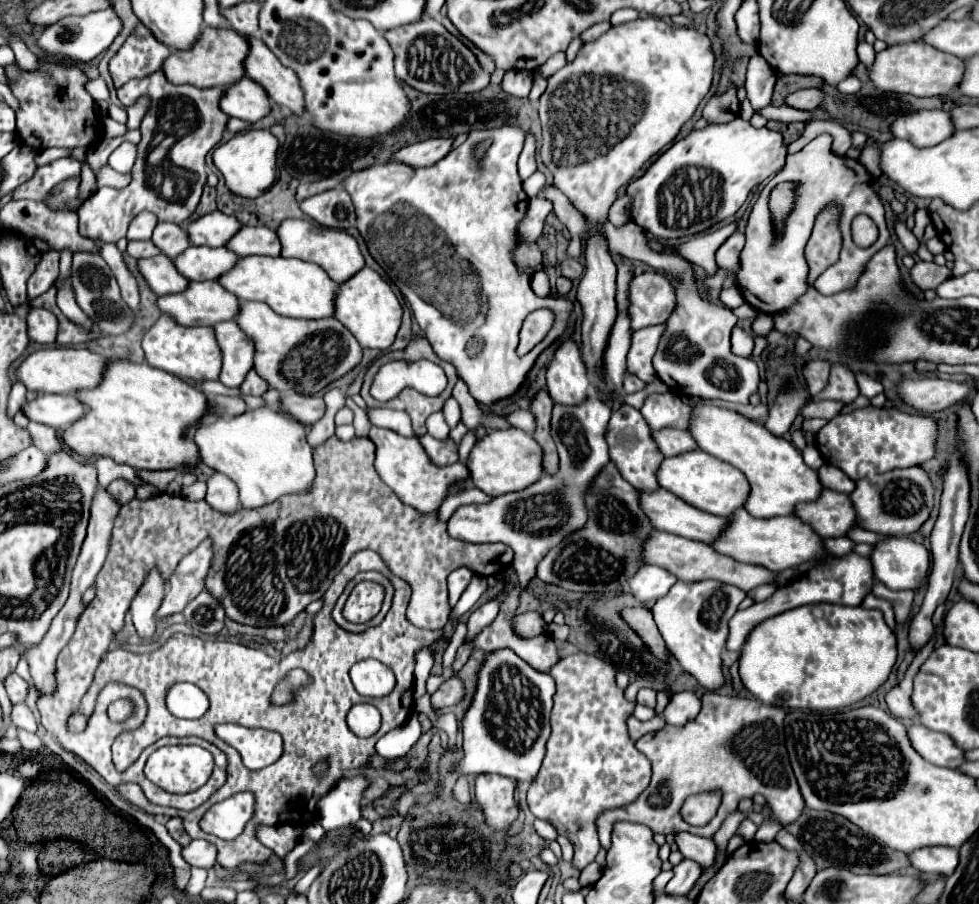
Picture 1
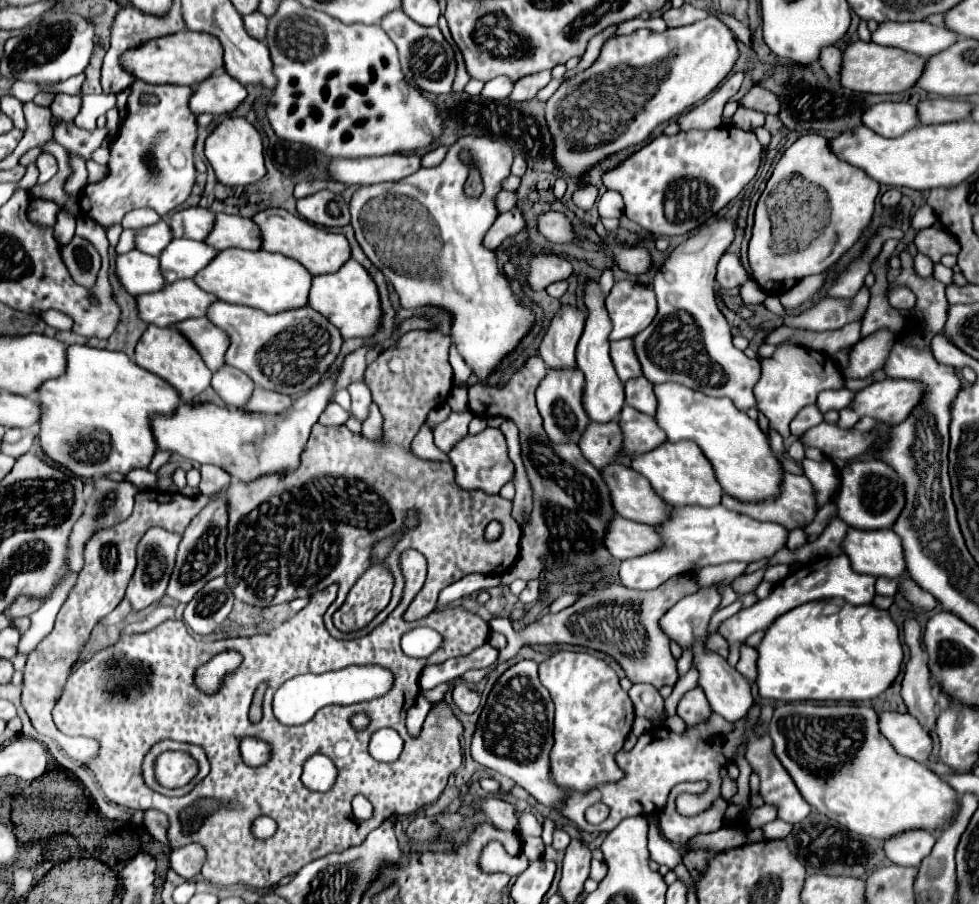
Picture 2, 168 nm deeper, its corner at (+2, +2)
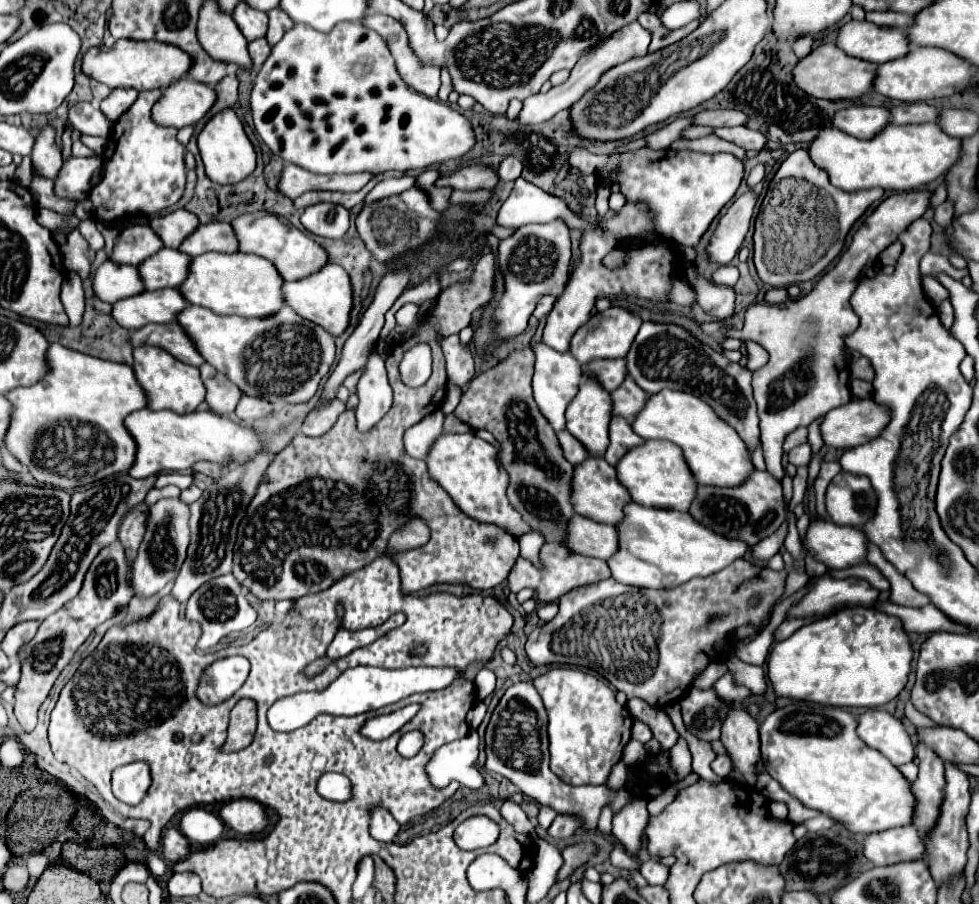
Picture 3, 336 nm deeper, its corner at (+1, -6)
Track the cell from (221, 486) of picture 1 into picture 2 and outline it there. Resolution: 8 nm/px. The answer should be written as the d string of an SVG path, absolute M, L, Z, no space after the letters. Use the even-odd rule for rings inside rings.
M200 465L200 473L202 473L200 481L202 495L212 495L222 487L228 487L232 481L232 477L224 469L218 469L216 465Z

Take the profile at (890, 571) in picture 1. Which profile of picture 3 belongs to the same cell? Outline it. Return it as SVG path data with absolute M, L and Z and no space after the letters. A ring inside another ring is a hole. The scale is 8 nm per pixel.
M819 519L809 525L805 547L829 569L847 569L855 563L867 561L867 541L869 539L863 529L841 527L833 521Z

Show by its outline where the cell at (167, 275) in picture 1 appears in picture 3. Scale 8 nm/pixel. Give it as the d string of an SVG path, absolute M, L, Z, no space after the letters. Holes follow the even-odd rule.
M105 261L93 275L93 289L101 301L115 303L131 297L131 293L143 293L145 285L135 265Z

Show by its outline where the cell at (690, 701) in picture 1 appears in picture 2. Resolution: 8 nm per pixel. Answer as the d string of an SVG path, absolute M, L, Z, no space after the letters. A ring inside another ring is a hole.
M700 687L688 691L682 699L680 699L680 705L678 705L678 713L686 713L686 715L696 715L696 725L700 723L706 723L712 715L710 711L710 705L706 701L706 695L702 693Z

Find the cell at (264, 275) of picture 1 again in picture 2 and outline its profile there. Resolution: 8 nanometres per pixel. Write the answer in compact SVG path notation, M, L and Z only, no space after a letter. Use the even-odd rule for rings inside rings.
M224 249L218 257L214 257L214 261L210 261L210 265L206 265L206 269L202 269L202 273L198 273L198 277L194 277L194 283L220 301L262 309L266 313L278 313L308 303L312 275L298 261L278 253L264 249Z

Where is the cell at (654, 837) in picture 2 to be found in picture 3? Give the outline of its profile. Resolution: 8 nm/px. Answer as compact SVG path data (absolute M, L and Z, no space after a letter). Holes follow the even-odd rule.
M647 859L645 863L641 863L641 875L649 881L649 885L665 885L669 867L659 863L659 859Z

